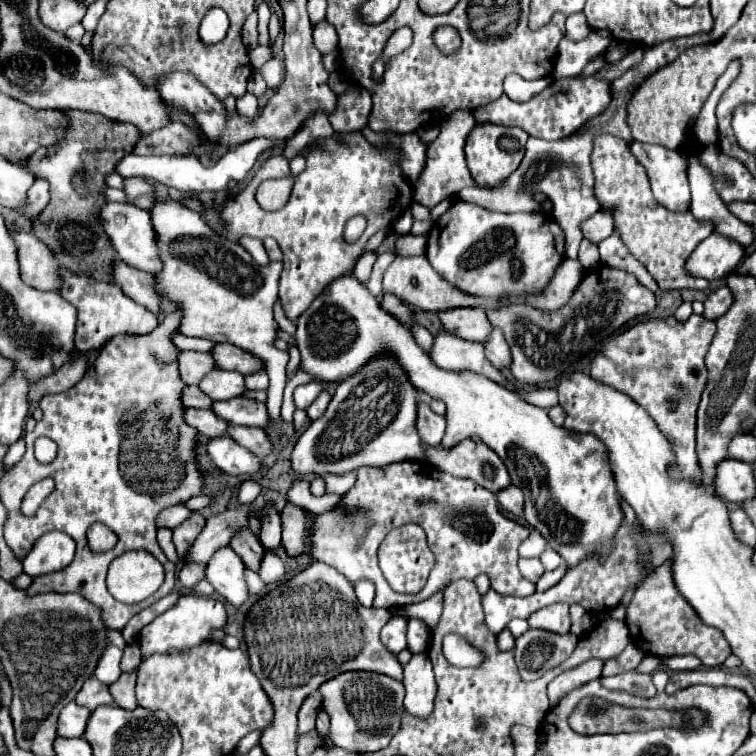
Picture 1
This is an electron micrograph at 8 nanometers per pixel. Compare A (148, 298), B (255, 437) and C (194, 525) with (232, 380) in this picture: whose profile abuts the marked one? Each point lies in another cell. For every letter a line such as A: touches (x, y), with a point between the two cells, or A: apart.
A: apart
B: apart
C: apart

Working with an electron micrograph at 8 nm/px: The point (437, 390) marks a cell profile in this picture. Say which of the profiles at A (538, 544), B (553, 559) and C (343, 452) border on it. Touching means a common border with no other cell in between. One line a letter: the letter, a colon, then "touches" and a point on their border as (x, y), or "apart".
A: touches (541, 535)
B: touches (556, 552)
C: touches (398, 364)

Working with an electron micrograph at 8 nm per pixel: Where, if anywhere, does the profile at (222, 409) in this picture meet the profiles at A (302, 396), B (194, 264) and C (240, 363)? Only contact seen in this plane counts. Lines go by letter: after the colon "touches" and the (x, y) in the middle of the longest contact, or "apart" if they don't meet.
A: apart
B: touches (268, 412)
C: apart

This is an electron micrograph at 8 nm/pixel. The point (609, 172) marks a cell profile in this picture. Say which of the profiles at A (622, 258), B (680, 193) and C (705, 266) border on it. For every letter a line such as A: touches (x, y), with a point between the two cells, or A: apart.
A: touches (637, 258)
B: touches (650, 183)
C: touches (689, 258)

